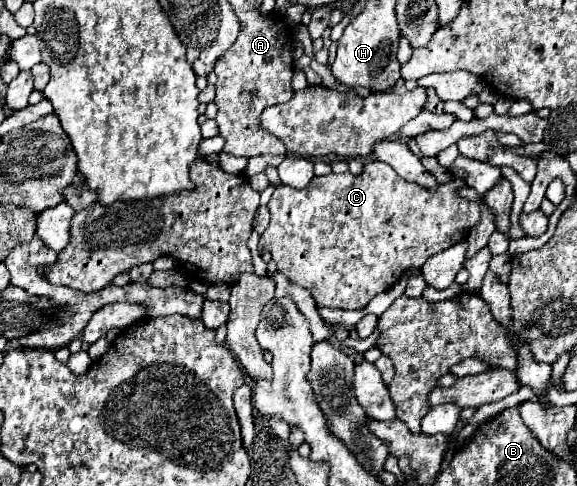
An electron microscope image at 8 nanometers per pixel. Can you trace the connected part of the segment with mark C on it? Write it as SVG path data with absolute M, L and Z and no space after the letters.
M369 161L361 175L349 171L335 175L313 177L305 189L293 189L287 185L277 185L269 201L271 223L259 239L259 253L269 251L277 271L285 275L291 283L309 289L319 307L339 307L339 309L365 309L367 303L391 289L397 279L413 269L423 267L423 263L453 245L455 235L465 235L481 221L481 201L465 199L459 195L459 185L465 181L451 177L449 183L439 183L433 191L401 179L389 165L381 161Z

